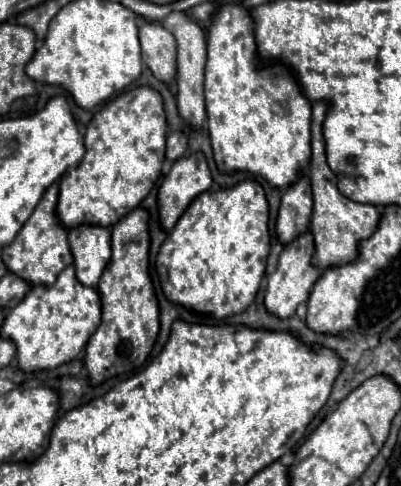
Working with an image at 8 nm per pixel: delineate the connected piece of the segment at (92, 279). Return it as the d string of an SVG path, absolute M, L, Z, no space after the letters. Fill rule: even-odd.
M81 223L69 229L69 245L75 259L77 279L83 285L97 287L99 277L111 259L111 231L107 227Z

